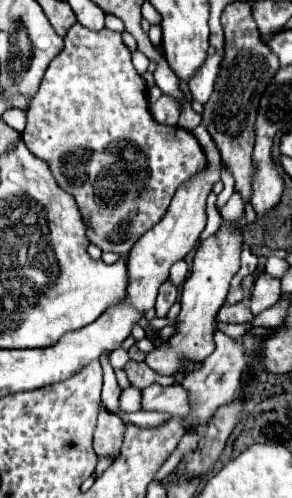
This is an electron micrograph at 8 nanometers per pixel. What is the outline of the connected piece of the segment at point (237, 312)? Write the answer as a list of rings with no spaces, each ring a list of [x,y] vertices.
[[[237,303],[237,305],[223,305],[215,319],[217,323],[247,323],[253,319],[253,315],[245,303]]]

